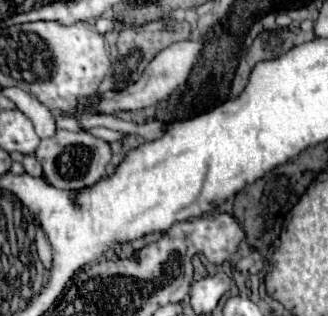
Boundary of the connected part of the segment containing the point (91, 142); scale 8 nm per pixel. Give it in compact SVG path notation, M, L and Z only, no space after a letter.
M57 131L53 137L43 139L35 151L37 161L43 165L43 177L47 183L59 189L83 189L97 183L105 177L105 169L111 161L111 145L103 139L93 137L87 131L71 133L71 131Z

